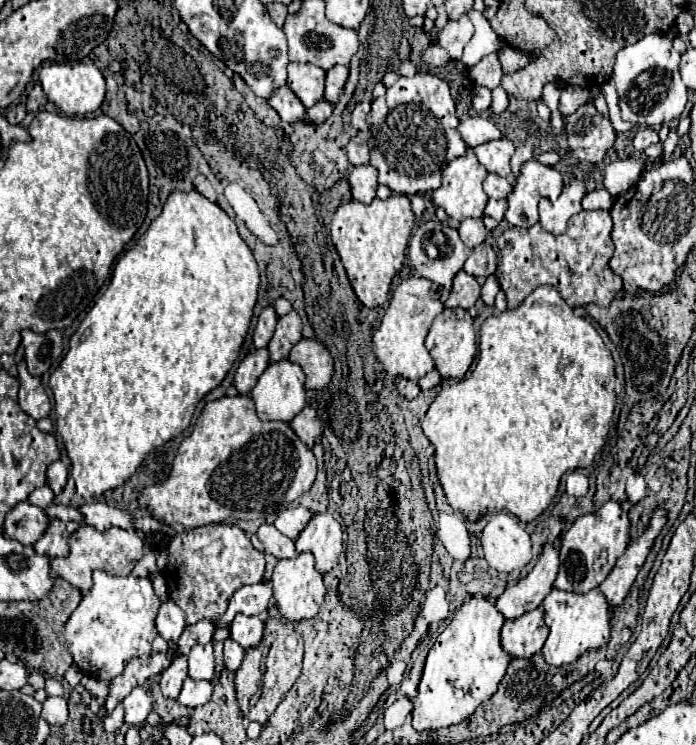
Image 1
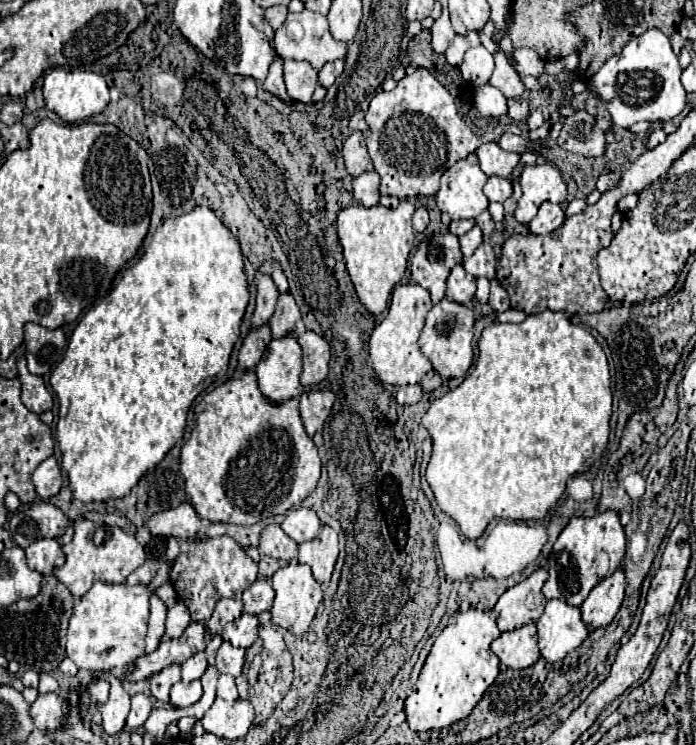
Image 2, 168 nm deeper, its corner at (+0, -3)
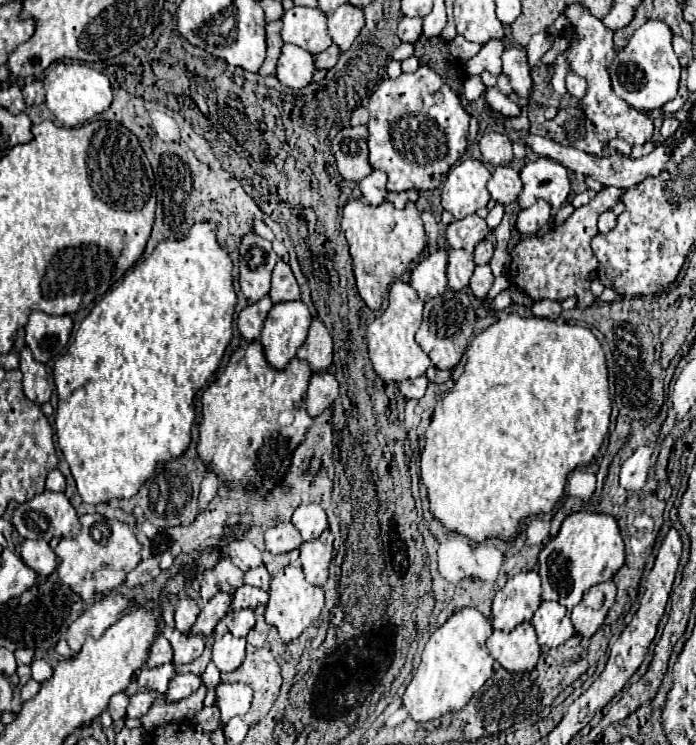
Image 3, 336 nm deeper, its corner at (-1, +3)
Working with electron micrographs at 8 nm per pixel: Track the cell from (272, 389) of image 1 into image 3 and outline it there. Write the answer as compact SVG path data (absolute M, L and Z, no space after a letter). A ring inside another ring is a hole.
M286 301L274 305L264 323L260 343L272 369L284 371L304 345L310 327L310 311L302 301Z

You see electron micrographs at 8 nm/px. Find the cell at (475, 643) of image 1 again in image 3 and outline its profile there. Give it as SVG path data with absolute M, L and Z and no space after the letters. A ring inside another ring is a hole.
M474 607L456 611L442 627L432 633L424 647L422 661L404 691L404 707L414 721L426 723L466 707L472 695L494 673L494 657L486 649L486 639L490 635L492 621Z

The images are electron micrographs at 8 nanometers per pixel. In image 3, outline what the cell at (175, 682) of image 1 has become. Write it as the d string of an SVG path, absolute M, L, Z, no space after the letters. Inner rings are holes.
M164 663L164 665L154 667L154 669L142 667L140 673L138 673L138 683L142 687L146 687L146 689L152 689L152 691L158 691L158 693L166 693L168 683L170 683L170 679L174 675L176 675L174 663Z

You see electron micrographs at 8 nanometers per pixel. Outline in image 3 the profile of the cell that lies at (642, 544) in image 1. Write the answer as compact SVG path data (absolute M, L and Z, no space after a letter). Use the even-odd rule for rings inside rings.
M612 579L604 581L602 585L594 585L594 589L590 589L586 597L582 597L582 601L572 609L572 623L576 631L584 637L592 637L614 605L614 599L616 585Z

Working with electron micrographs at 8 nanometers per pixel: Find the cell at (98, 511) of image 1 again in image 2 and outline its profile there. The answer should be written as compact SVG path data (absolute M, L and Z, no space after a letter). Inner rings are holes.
M189 501L181 503L177 509L157 513L149 519L151 535L165 535L177 539L193 539L201 527L201 517L193 511Z

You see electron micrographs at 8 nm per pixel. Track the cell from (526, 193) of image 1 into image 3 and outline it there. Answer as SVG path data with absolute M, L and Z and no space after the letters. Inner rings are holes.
M540 157L534 163L526 163L520 171L522 177L522 193L518 203L522 209L534 205L538 199L544 199L552 205L552 209L560 209L570 193L568 171L558 161L548 157Z

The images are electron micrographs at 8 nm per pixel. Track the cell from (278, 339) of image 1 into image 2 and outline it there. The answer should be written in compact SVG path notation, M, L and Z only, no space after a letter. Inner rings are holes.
M289 291L279 293L273 317L269 319L269 327L271 327L273 337L283 337L285 333L295 331L297 319L301 319L301 313L299 313L299 307L295 305L295 299L291 297L291 293Z

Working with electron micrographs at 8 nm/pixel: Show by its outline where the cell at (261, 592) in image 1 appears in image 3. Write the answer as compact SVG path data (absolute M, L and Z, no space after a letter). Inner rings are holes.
M260 565L260 567L256 567L256 569L250 569L250 571L246 573L246 577L244 577L244 583L246 583L246 585L260 587L260 589L268 591L268 589L270 589L270 573L266 571L266 567L264 567L264 565Z

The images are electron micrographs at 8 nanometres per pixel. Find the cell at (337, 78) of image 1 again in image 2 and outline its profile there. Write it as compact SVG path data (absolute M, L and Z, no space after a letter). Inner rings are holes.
M337 59L337 61L331 61L331 63L325 63L319 71L319 83L323 87L331 87L335 83L335 79L343 73L343 61Z

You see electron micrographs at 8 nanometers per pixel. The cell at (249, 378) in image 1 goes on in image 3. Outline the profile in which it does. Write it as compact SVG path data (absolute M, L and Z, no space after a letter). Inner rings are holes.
M266 295L258 303L248 305L246 309L242 309L242 313L238 315L238 331L248 343L252 343L260 337L262 325L266 321L270 309L272 309L272 303L270 303L270 297Z

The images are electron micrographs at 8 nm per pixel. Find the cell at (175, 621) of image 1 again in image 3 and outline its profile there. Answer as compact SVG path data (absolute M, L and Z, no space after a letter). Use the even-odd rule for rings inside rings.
M180 597L176 603L176 609L174 609L176 629L182 633L188 633L190 627L194 625L198 613L200 613L200 607L192 597Z

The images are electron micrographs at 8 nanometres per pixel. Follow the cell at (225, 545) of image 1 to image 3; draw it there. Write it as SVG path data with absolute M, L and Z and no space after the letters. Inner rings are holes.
M220 557L212 569L204 569L196 581L196 593L202 603L208 603L216 593L234 593L244 585L244 571L230 557Z

